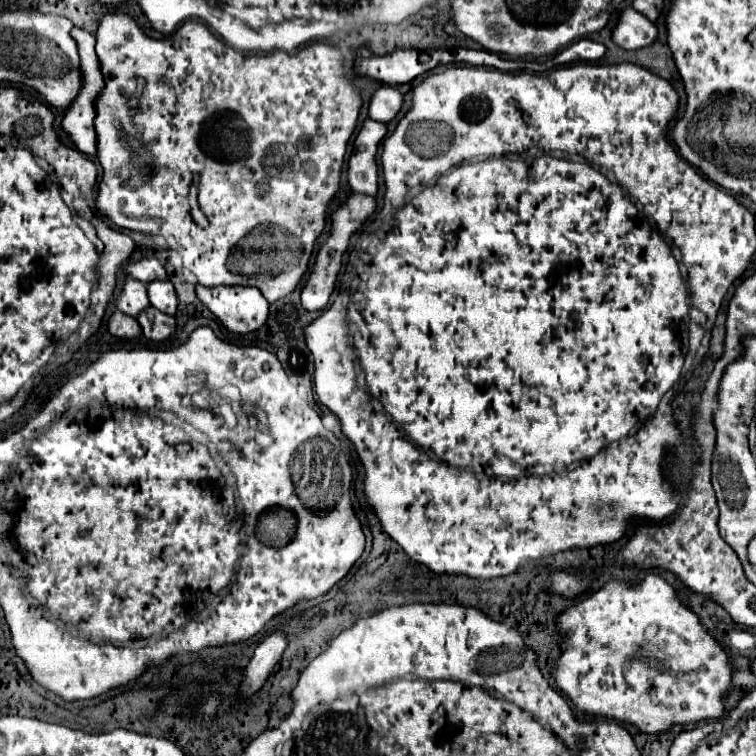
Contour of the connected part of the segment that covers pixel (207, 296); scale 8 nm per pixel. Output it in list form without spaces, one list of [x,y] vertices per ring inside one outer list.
[[[197,284],[197,296],[231,334],[247,336],[263,328],[269,318],[269,302],[257,288],[203,288]]]

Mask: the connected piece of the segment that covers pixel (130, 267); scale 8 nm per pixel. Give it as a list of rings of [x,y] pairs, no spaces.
[[[143,258],[143,260],[137,260],[137,262],[129,262],[125,266],[125,272],[131,278],[145,282],[145,284],[147,284],[147,280],[159,280],[159,278],[167,280],[167,274],[165,274],[165,270],[163,270],[163,266],[159,264],[157,258]]]

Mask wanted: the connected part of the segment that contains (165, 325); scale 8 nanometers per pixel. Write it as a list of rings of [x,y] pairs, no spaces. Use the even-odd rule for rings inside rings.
[[[145,308],[141,314],[137,314],[137,322],[141,326],[141,332],[149,340],[165,340],[175,330],[175,318],[167,316],[155,308]]]

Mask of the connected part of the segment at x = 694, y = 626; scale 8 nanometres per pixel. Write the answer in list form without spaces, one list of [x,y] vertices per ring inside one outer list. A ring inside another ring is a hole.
[[[647,574],[639,586],[609,582],[595,594],[567,608],[559,616],[557,626],[565,634],[565,642],[551,675],[579,710],[631,722],[645,732],[723,716],[721,700],[733,674],[729,656],[701,628],[699,618],[677,602],[673,588],[661,576]],[[633,658],[647,658],[653,666],[659,666],[673,680],[669,692],[663,686],[663,692],[655,688],[641,696],[627,686],[625,664]]]

